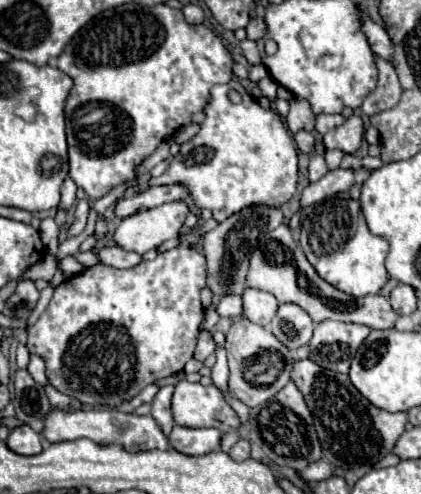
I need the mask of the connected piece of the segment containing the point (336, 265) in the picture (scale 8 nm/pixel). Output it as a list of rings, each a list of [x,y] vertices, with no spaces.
[[[332,197],[318,203],[314,211],[302,221],[300,245],[306,259],[312,263],[312,267],[316,267],[318,275],[352,297],[374,295],[388,281],[384,261],[389,243],[369,231],[360,211],[360,201]]]

